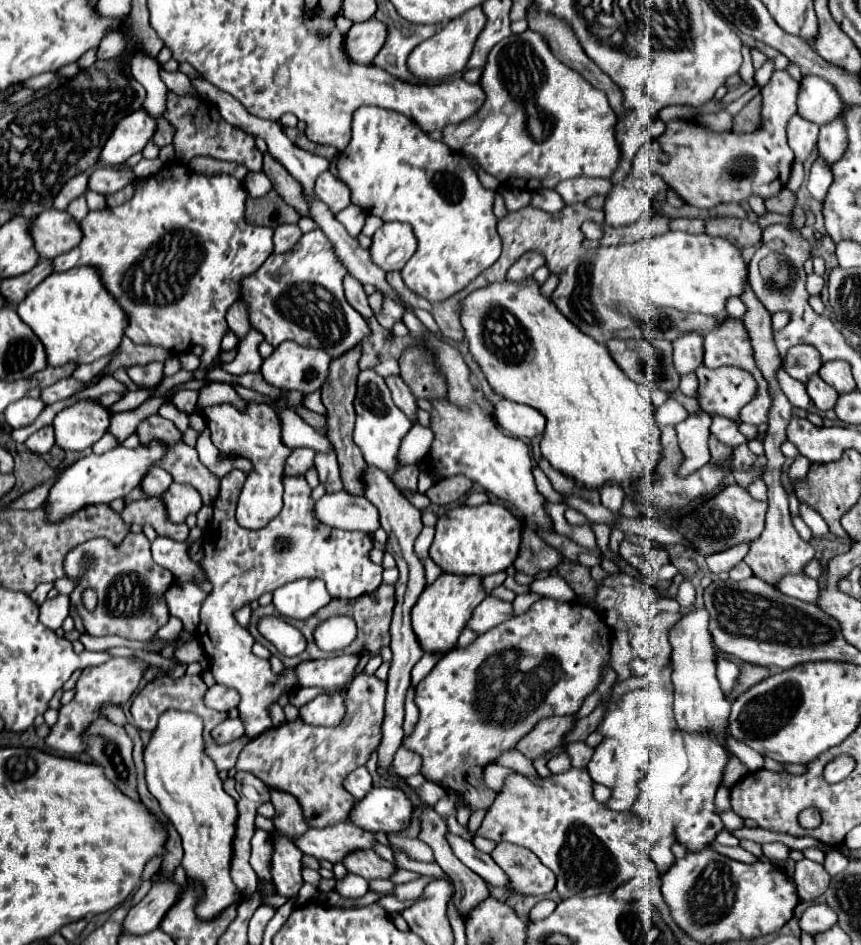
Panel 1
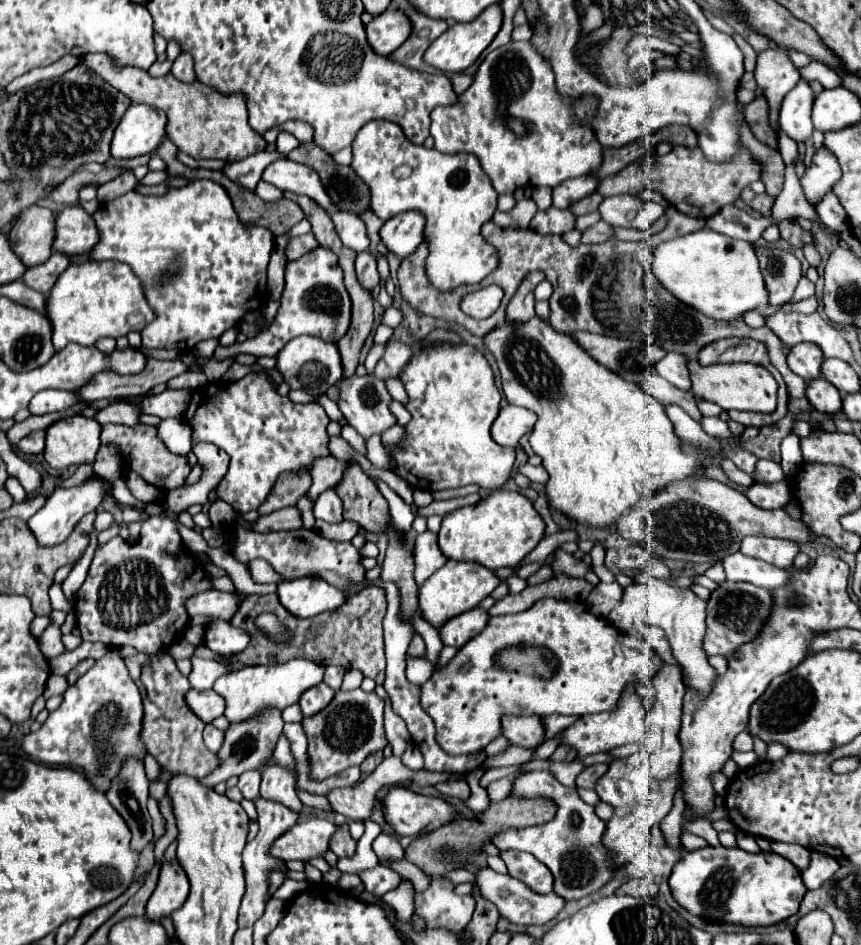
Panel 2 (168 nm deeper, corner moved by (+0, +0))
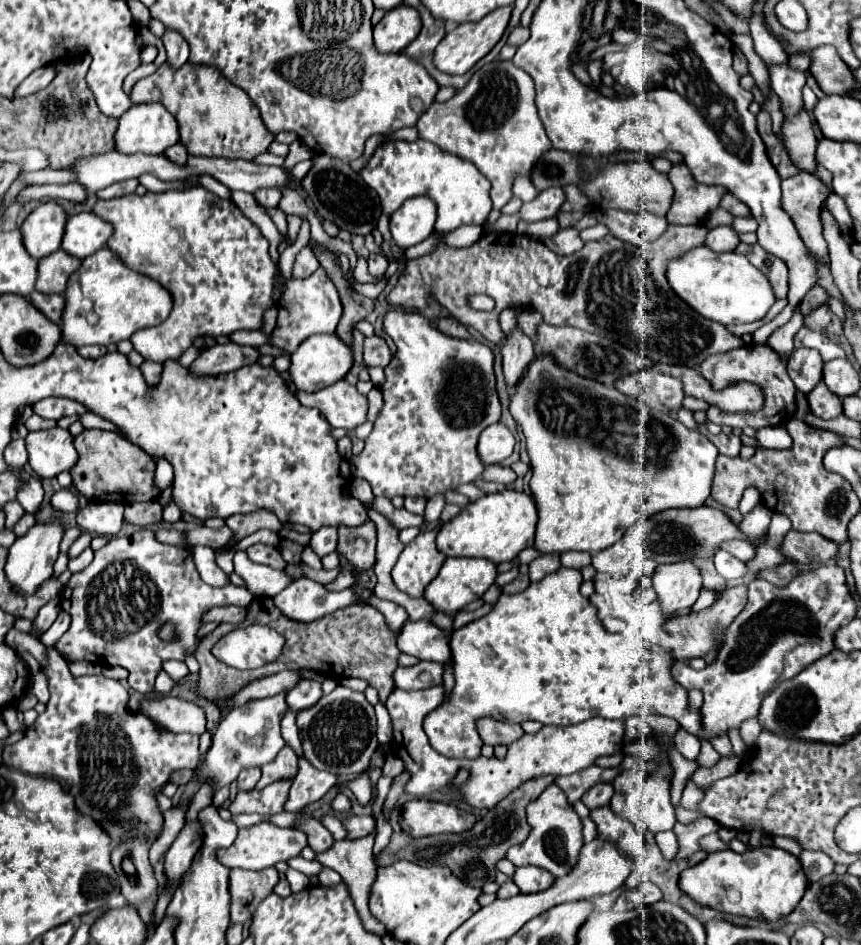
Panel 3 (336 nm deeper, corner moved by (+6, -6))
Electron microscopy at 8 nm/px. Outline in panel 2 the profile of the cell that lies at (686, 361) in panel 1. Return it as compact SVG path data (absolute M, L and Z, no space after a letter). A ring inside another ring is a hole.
M667 354L663 360L659 360L655 364L655 370L659 376L669 380L679 390L689 390L691 380L687 374L687 362L689 362L689 358L683 354Z

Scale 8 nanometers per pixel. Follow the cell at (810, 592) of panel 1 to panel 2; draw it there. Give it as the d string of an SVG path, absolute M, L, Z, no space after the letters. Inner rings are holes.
M741 552L727 554L723 558L723 568L725 568L727 580L749 582L749 584L755 584L755 586L767 588L767 590L773 590L775 586L787 584L787 578L791 576L787 570L775 568L763 560L745 556Z

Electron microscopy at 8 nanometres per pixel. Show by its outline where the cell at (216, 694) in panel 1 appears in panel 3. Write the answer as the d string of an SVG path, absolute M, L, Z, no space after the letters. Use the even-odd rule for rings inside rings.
M175 696L143 700L141 712L169 732L203 734L207 724L205 710L199 704Z

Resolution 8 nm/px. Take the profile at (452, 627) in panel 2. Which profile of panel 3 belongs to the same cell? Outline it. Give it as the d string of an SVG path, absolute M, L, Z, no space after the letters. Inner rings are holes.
M417 620L417 622L407 622L403 626L397 646L401 652L413 654L419 660L431 660L443 664L451 658L449 640L451 632L441 630L431 620Z

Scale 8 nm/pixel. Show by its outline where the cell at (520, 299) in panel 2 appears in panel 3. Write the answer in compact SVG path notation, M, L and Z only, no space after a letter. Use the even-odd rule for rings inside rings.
M515 326L511 330L511 334L503 340L503 346L501 346L503 374L505 374L505 382L509 388L513 388L517 384L517 380L525 372L529 360L533 360L533 354L535 354L533 340L529 336L525 336L519 330L519 326Z

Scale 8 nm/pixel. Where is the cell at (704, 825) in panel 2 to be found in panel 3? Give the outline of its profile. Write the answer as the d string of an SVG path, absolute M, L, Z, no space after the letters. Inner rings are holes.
M673 830L655 834L655 842L665 858L673 858L677 854L677 834Z

